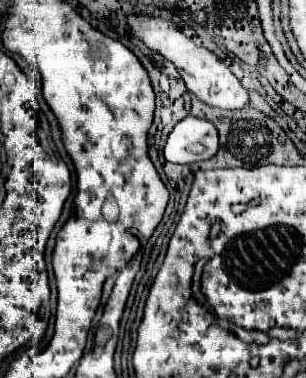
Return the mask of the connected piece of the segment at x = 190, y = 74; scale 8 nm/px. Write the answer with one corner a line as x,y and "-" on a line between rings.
130,17
128,23
138,39
142,39
152,51
160,53
164,59
172,61
178,67
188,91
194,93
200,101
218,109
242,109
244,105
248,105
248,91
240,85
232,71
212,51
196,47
174,23
154,17

